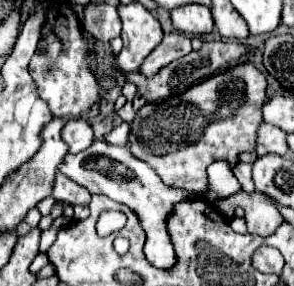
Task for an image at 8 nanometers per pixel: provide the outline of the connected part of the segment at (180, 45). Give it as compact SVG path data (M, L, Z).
M168 33L168 35L164 35L162 43L144 59L144 63L140 67L140 73L150 77L150 75L158 73L170 61L180 59L190 51L192 51L192 41L190 41L188 35L184 35L184 33Z

